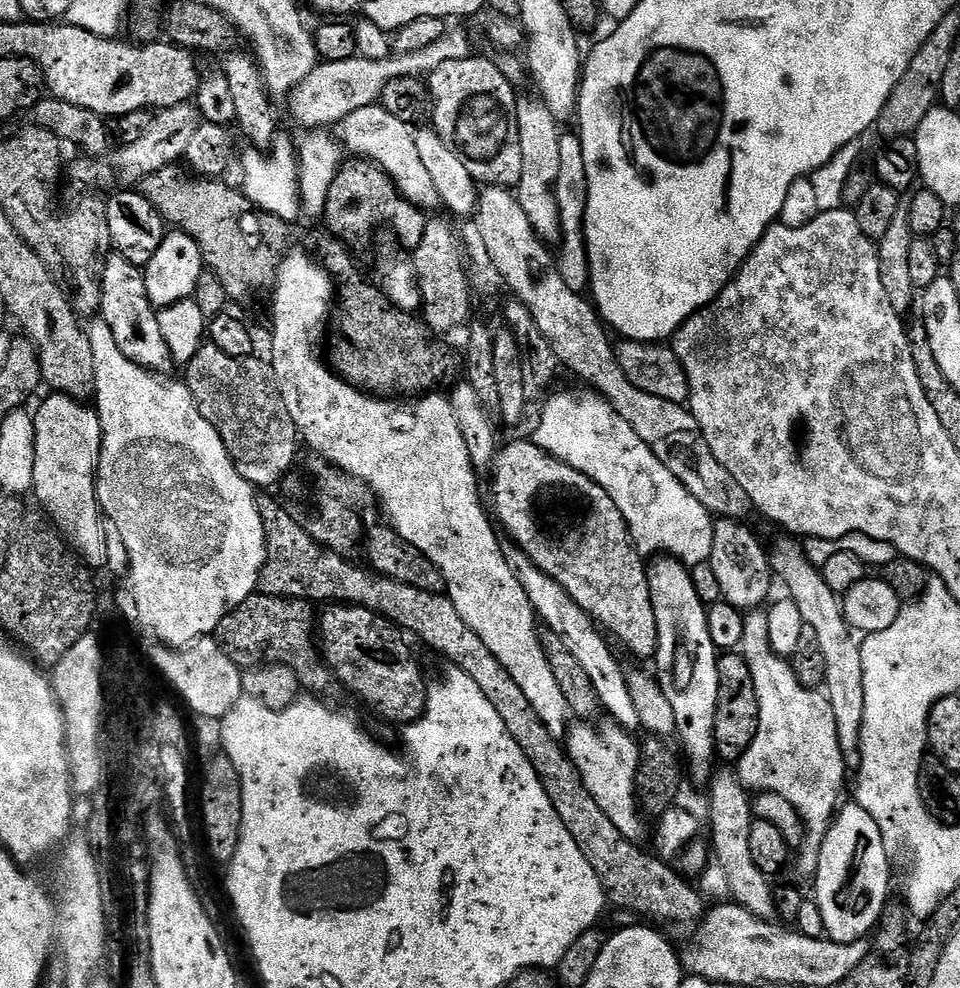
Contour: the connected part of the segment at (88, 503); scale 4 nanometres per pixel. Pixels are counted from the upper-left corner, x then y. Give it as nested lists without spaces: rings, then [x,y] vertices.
[[[55,394],[56,396],[48,396],[40,404],[40,409],[35,409],[34,419],[36,421],[36,453],[34,454],[34,478],[32,479],[32,486],[34,489],[34,496],[40,499],[39,507],[43,509],[49,520],[56,525],[57,529],[66,537],[71,549],[93,570],[107,569],[108,555],[106,554],[106,534],[104,533],[106,524],[102,519],[100,511],[100,503],[96,497],[96,467],[100,461],[100,447],[102,446],[102,430],[100,429],[100,418],[96,415],[95,407],[86,405],[77,397],[67,396],[65,394]]]

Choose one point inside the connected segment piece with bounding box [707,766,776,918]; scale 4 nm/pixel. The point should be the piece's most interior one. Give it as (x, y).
(729, 804)

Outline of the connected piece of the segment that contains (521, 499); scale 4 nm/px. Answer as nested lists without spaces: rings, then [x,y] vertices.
[[[531,439],[516,440],[505,448],[503,445],[490,465],[491,472],[490,508],[499,527],[512,535],[511,543],[521,548],[538,570],[561,584],[566,594],[570,594],[570,598],[574,598],[574,602],[578,602],[578,606],[586,610],[605,633],[613,632],[636,656],[655,657],[656,619],[646,560],[632,543],[622,510],[614,506],[614,498],[610,498],[610,494],[606,494],[606,490],[602,490],[602,486],[585,472],[574,470],[574,466],[554,458]]]

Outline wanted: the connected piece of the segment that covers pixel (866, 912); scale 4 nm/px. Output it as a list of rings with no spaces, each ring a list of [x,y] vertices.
[[[846,804],[835,813],[835,819],[820,847],[818,866],[814,873],[814,901],[822,914],[827,939],[839,944],[849,944],[867,937],[867,932],[871,933],[881,923],[885,907],[890,900],[890,854],[884,845],[882,830],[878,830],[878,822],[874,822],[870,814],[866,814],[861,804]]]

